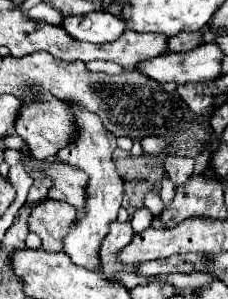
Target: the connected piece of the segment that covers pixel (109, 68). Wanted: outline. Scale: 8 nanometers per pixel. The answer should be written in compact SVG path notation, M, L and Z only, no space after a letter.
M89 61L87 67L93 72L102 72L108 75L117 75L123 71L121 65L115 65L115 63L109 63L109 61Z

